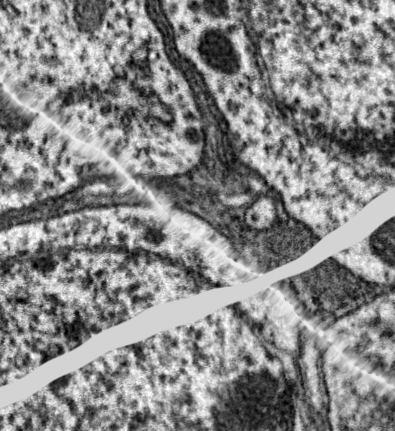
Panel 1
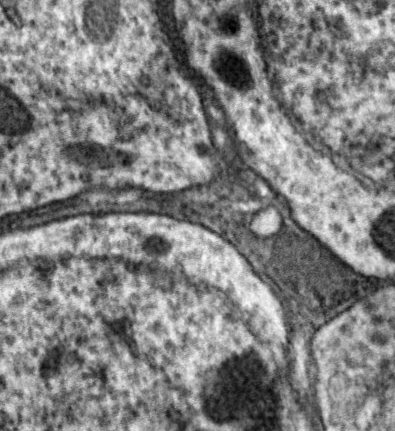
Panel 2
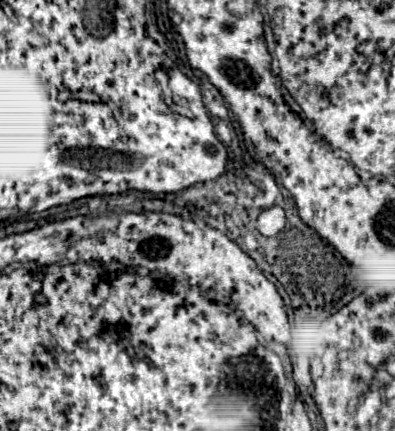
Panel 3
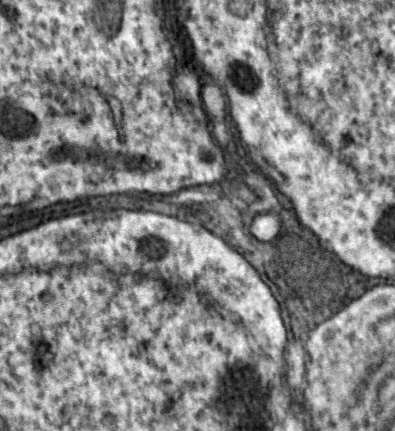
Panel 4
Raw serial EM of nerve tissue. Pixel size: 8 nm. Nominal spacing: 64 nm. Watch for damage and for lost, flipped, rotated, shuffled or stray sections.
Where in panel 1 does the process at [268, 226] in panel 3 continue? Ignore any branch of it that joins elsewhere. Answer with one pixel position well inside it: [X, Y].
[262, 215]

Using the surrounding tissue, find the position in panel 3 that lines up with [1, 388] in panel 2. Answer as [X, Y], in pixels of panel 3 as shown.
[2, 389]

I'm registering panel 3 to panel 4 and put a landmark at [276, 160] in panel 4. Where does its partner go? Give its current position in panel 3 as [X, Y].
[280, 154]

